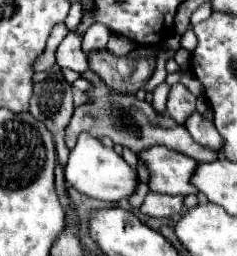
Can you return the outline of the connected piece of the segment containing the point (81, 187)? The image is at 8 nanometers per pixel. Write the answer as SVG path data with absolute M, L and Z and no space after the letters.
M81 133L77 139L77 145L73 147L67 167L65 167L65 181L77 189L79 193L85 193L87 197L117 203L121 199L129 199L139 185L137 171L125 163L121 155L117 155L111 147L105 147L99 139L91 137L89 133Z

